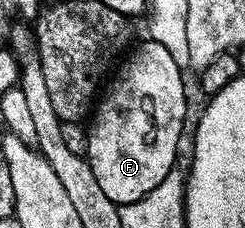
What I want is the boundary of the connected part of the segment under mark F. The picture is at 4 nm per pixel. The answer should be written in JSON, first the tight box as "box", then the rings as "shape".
{"box":[86,40,188,207],"shape":[[[144,40],[134,50],[131,51],[132,59],[121,68],[112,91],[104,99],[99,99],[94,110],[96,119],[88,130],[86,157],[94,172],[94,180],[98,180],[102,192],[106,192],[106,196],[110,196],[110,200],[119,207],[142,200],[146,192],[154,192],[154,188],[166,180],[168,173],[177,165],[176,153],[180,150],[180,137],[184,134],[184,121],[188,118],[188,94],[184,91],[185,71],[174,64],[174,56],[170,56],[162,44],[151,40]]]}

